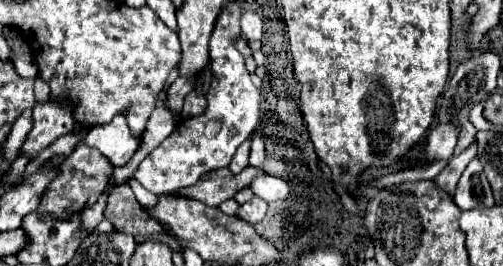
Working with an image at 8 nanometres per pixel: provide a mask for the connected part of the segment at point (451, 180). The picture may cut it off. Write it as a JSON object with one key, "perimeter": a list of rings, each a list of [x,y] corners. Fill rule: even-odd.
{"perimeter":[[[471,144],[471,146],[469,146],[469,150],[461,152],[459,156],[453,156],[453,158],[451,158],[451,162],[449,162],[449,166],[447,166],[447,168],[445,168],[437,178],[435,178],[437,188],[441,188],[441,190],[445,190],[449,196],[453,196],[455,186],[457,186],[457,182],[459,182],[459,178],[461,178],[463,170],[467,168],[467,164],[469,164],[475,156],[477,156],[475,144]]]}

